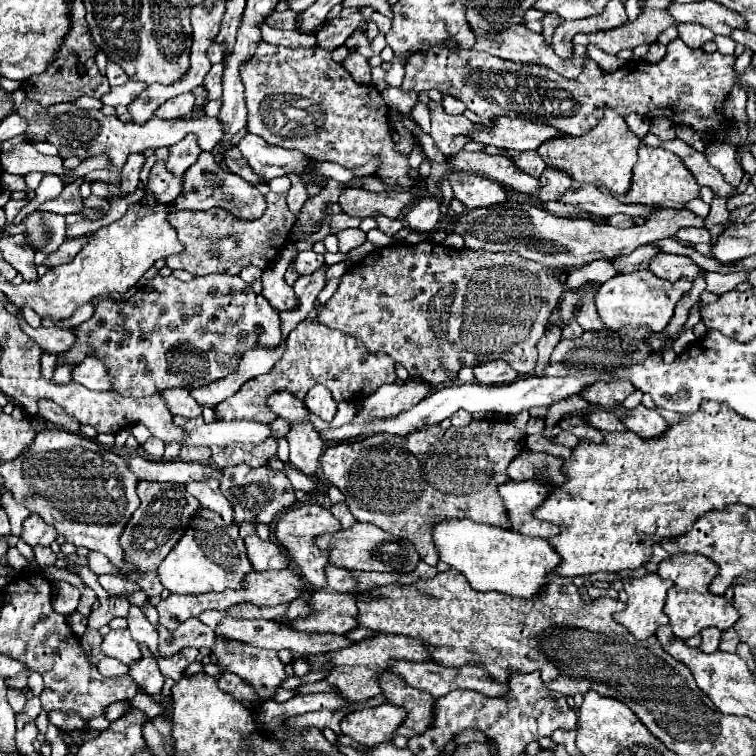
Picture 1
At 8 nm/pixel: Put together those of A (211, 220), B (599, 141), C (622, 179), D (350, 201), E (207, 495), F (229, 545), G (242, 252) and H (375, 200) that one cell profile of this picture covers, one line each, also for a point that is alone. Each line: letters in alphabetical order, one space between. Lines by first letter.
A G
B C
D H
E
F

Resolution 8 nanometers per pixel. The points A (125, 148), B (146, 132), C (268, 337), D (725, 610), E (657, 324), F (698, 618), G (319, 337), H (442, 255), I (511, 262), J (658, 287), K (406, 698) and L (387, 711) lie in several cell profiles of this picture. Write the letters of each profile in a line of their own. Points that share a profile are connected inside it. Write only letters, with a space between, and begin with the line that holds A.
A B
C
D F
E J
G
H I
K
L

